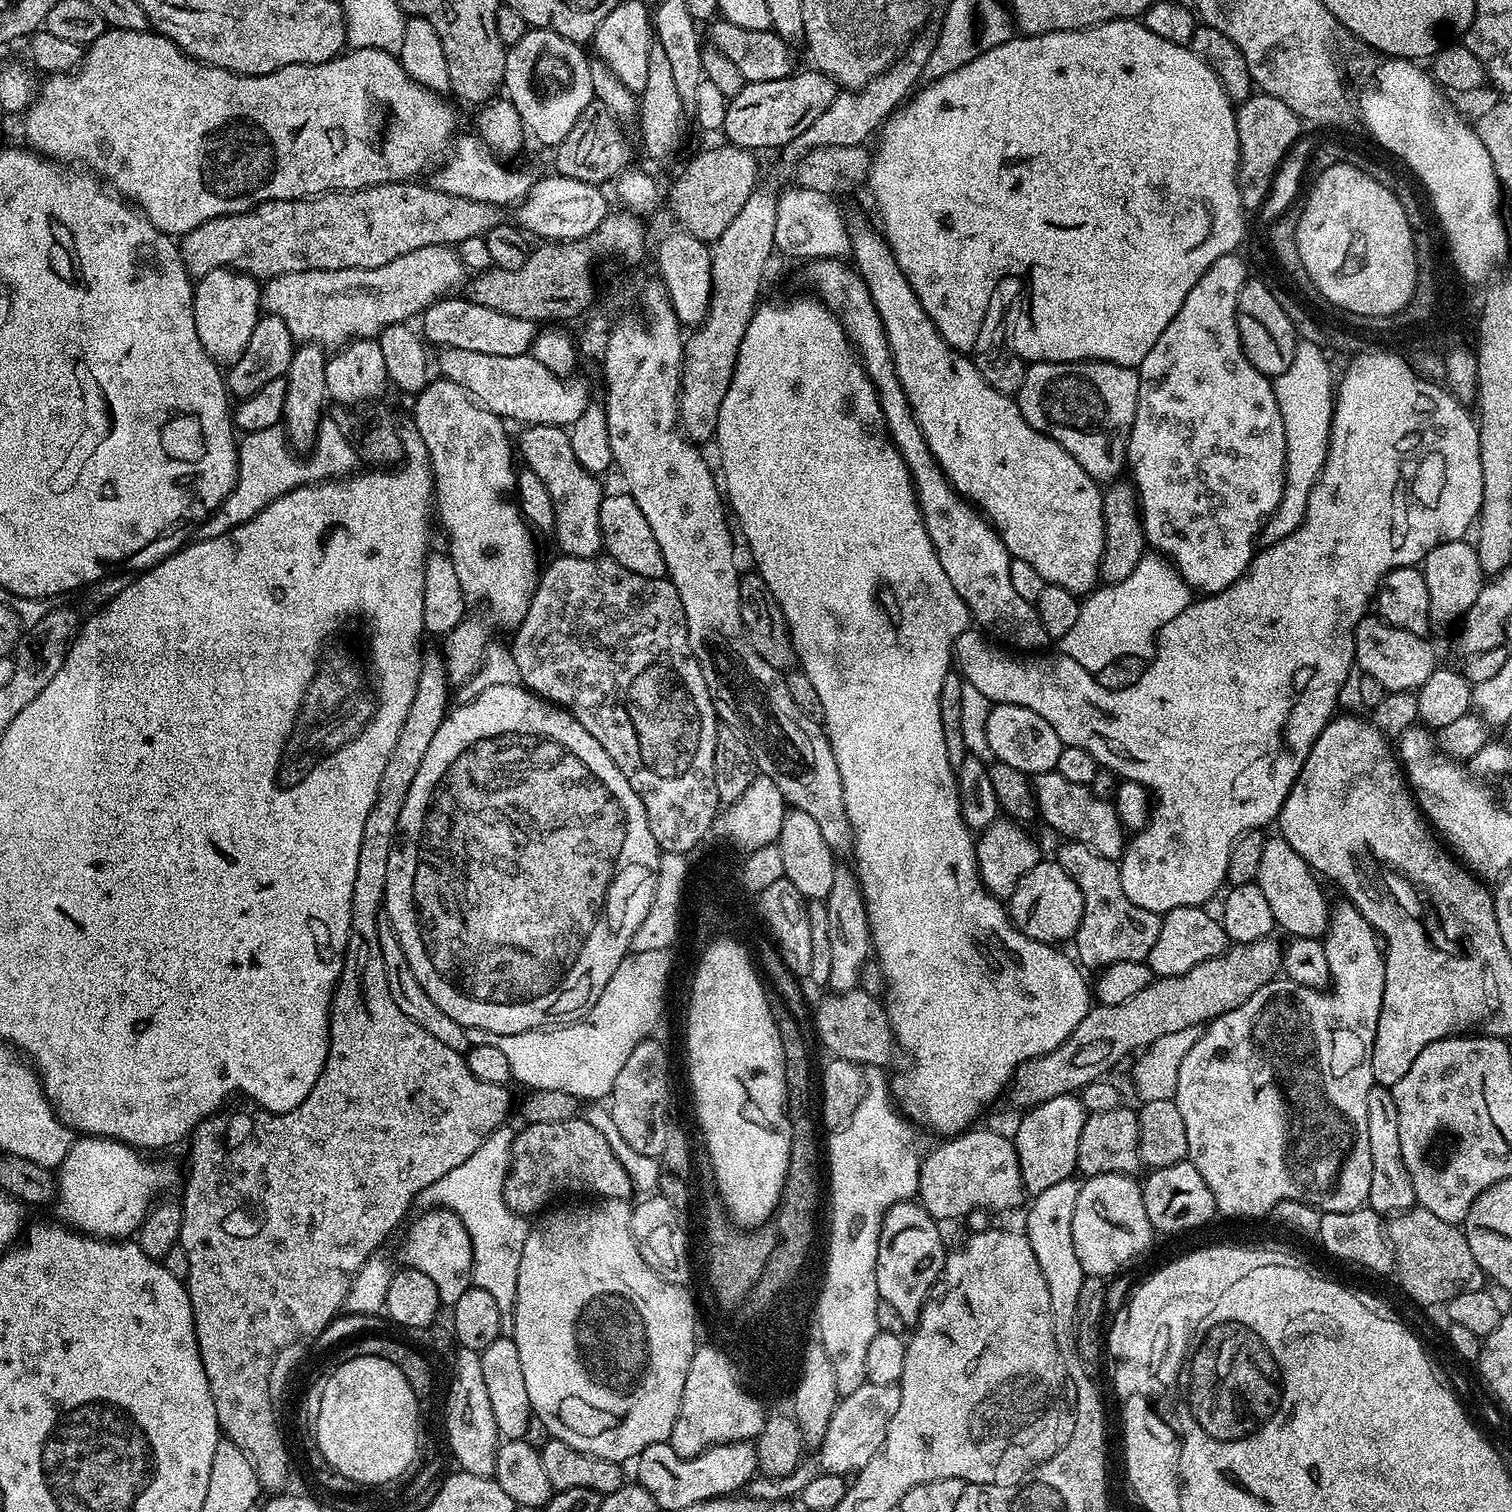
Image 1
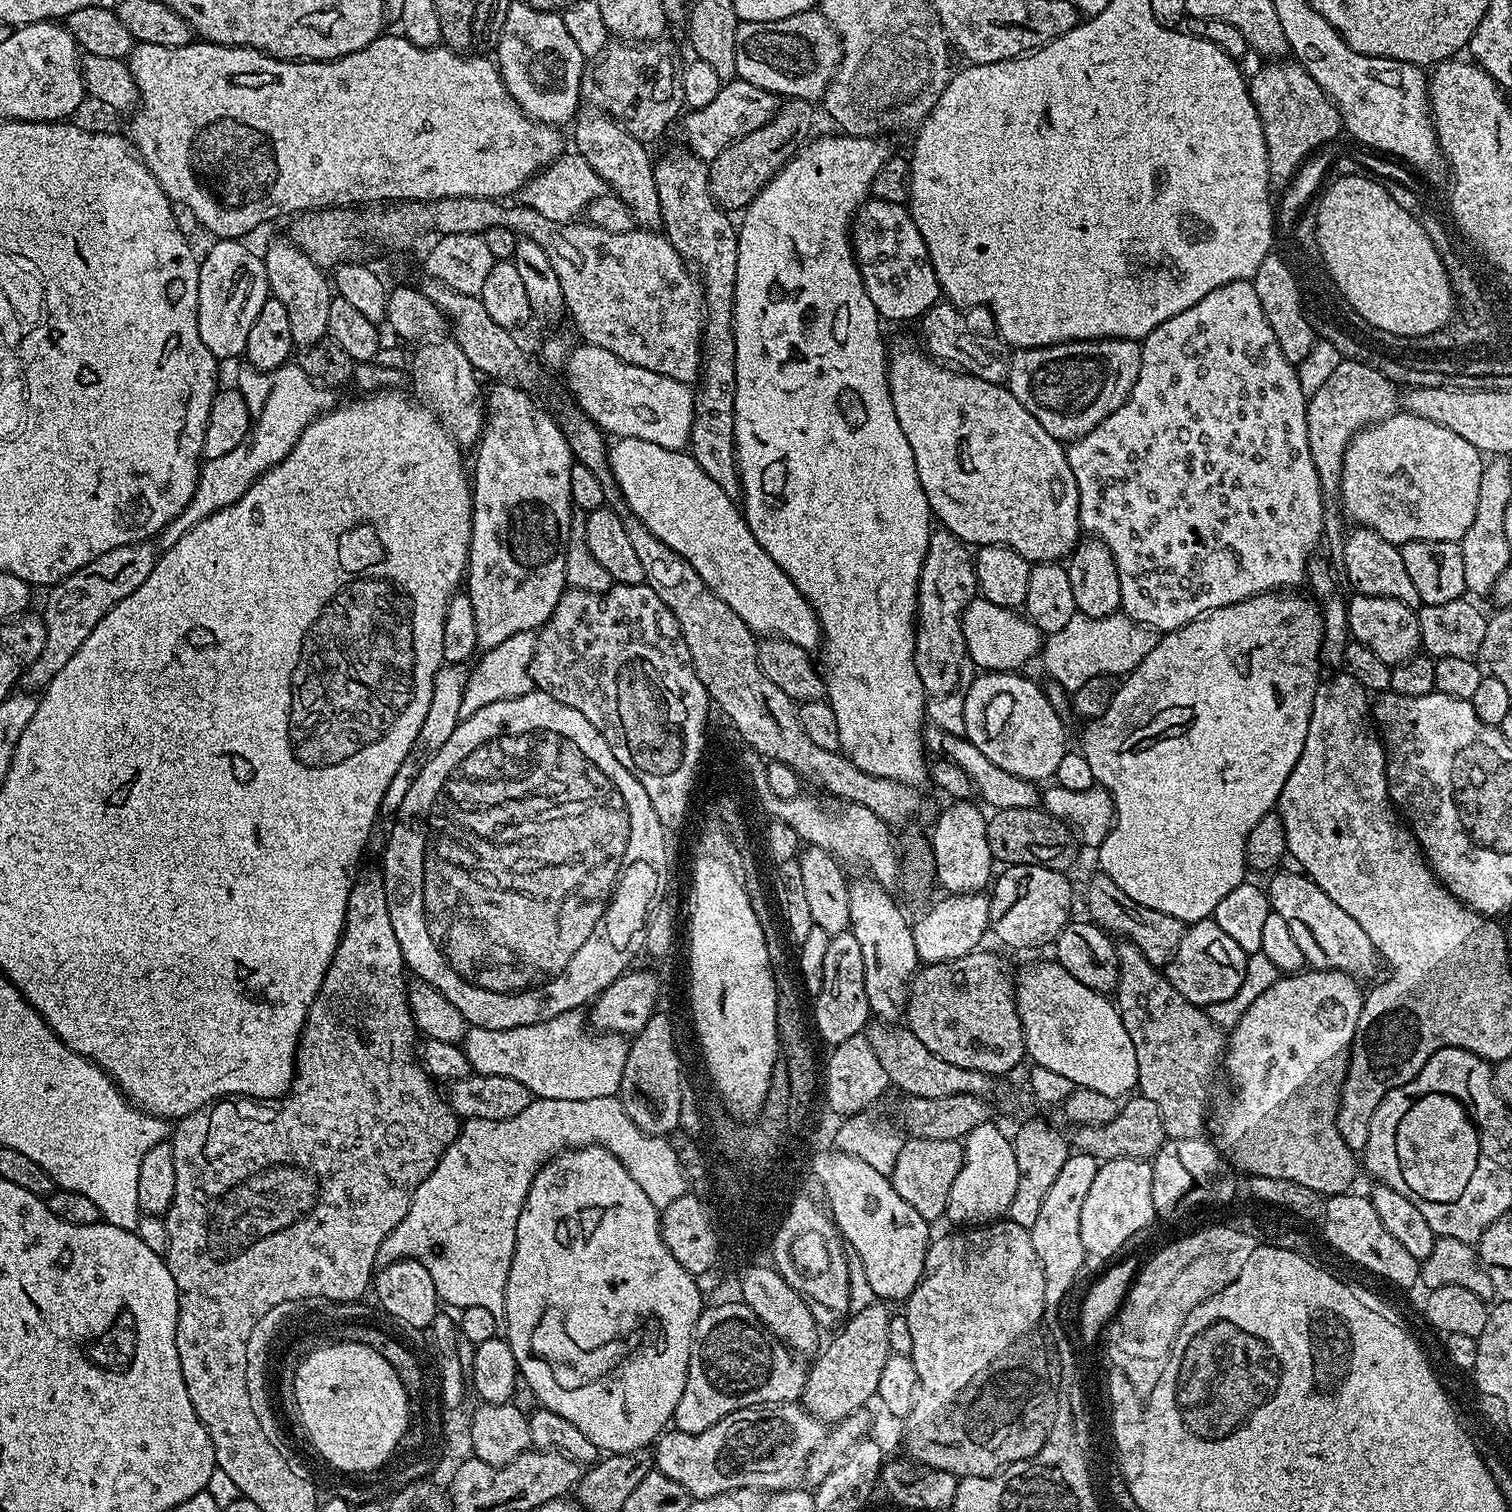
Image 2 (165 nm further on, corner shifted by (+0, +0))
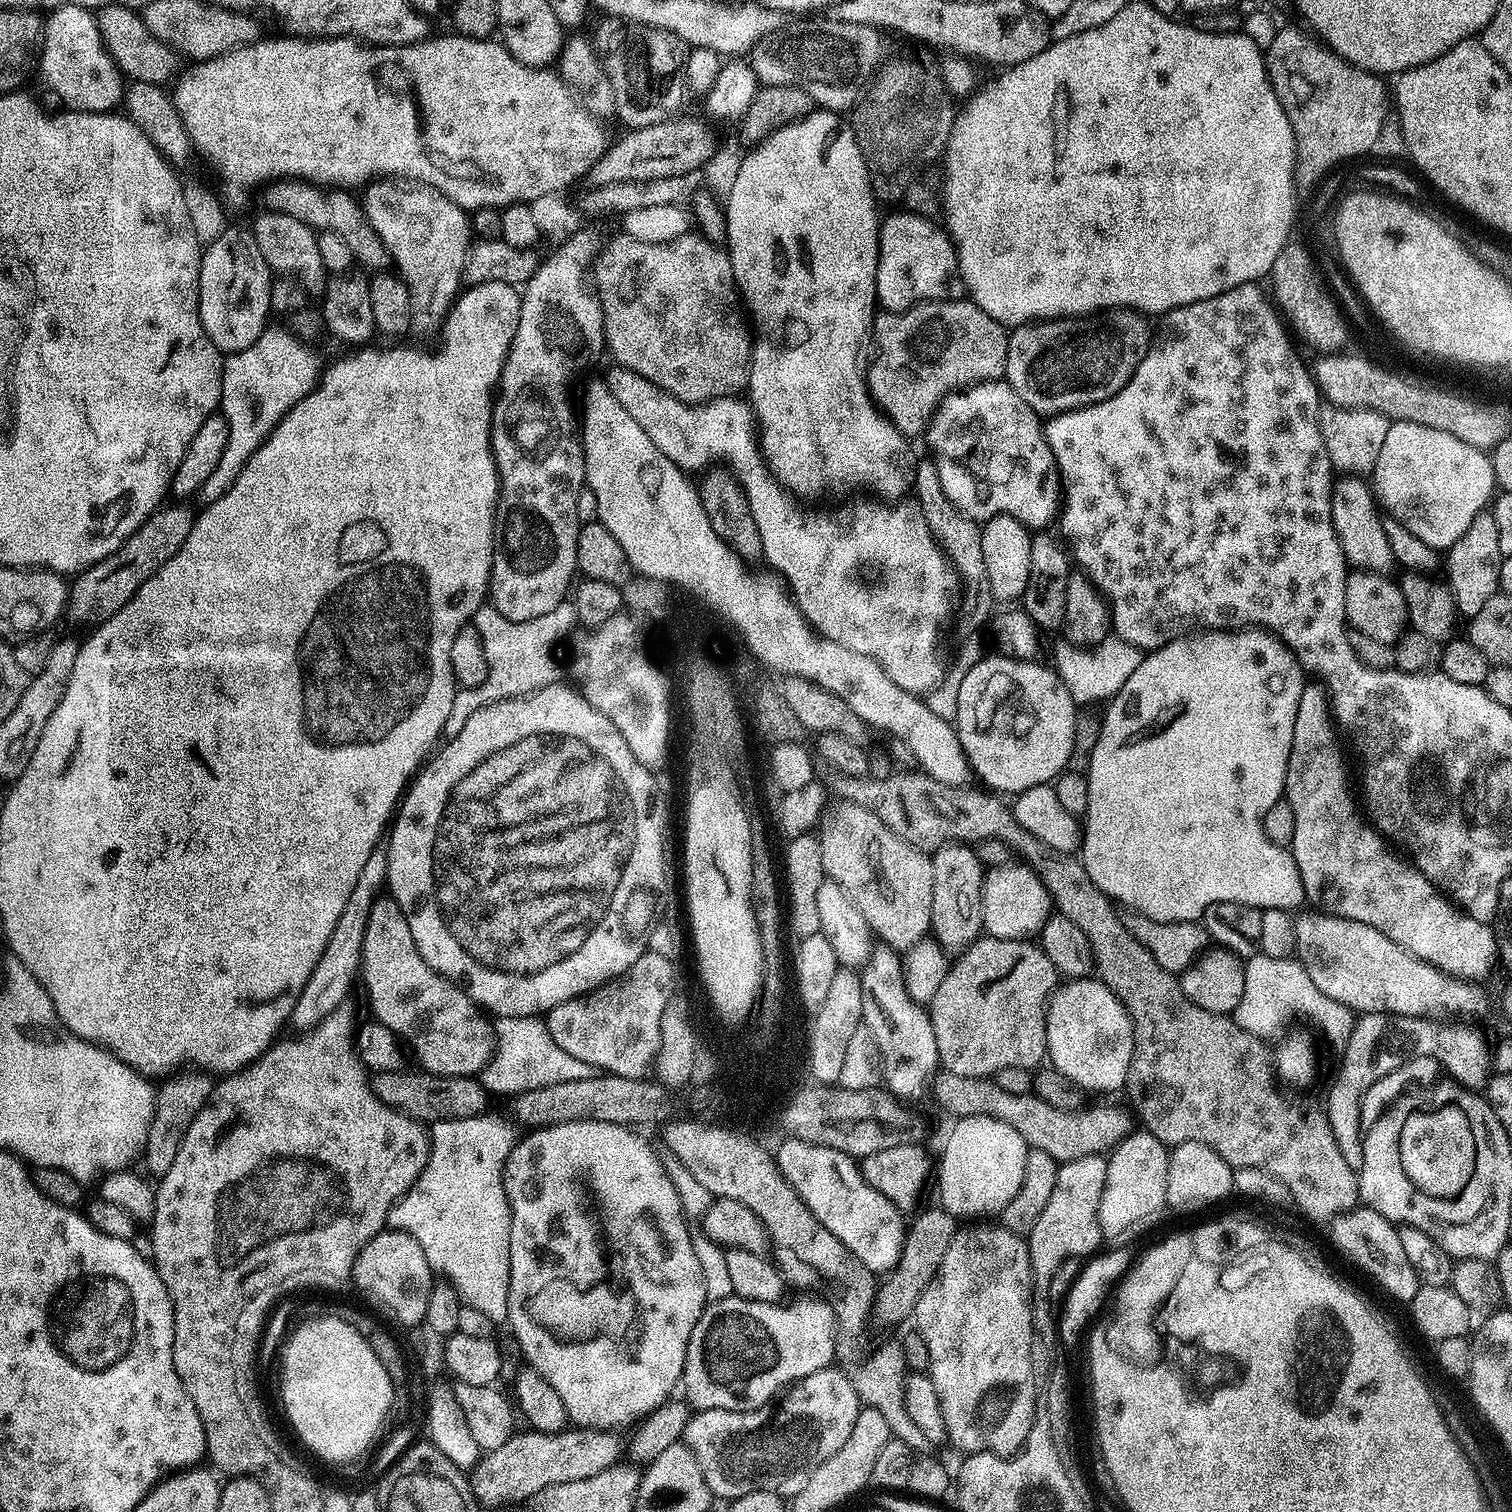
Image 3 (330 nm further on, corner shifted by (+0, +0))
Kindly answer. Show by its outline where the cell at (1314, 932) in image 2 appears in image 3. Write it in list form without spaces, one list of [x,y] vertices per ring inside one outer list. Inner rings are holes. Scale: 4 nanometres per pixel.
[[[1319,910],[1309,913],[1309,916],[1295,917],[1295,955],[1303,964],[1306,974],[1310,974],[1310,982],[1314,982],[1314,986],[1318,986],[1318,990],[1322,990],[1326,998],[1334,998],[1334,1002],[1352,1009],[1353,1013],[1387,1012],[1390,1016],[1443,1018],[1442,1016],[1480,1016],[1487,1010],[1488,996],[1476,985],[1479,983],[1468,978],[1449,976],[1427,960],[1420,960],[1410,954],[1402,946],[1398,946],[1398,942],[1386,938],[1386,934],[1374,930],[1374,926],[1330,916]]]

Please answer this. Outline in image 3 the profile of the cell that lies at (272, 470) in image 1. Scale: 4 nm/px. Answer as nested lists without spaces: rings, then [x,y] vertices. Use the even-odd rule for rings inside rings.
[[[265,327],[264,333],[246,350],[238,350],[224,356],[222,370],[222,394],[219,411],[228,424],[228,441],[226,451],[214,466],[214,474],[206,478],[200,487],[199,495],[211,502],[222,498],[230,486],[242,474],[246,462],[260,449],[276,428],[276,423],[291,410],[306,394],[310,394],[318,383],[322,372],[322,363],[311,352],[305,341],[288,331],[287,327]]]

